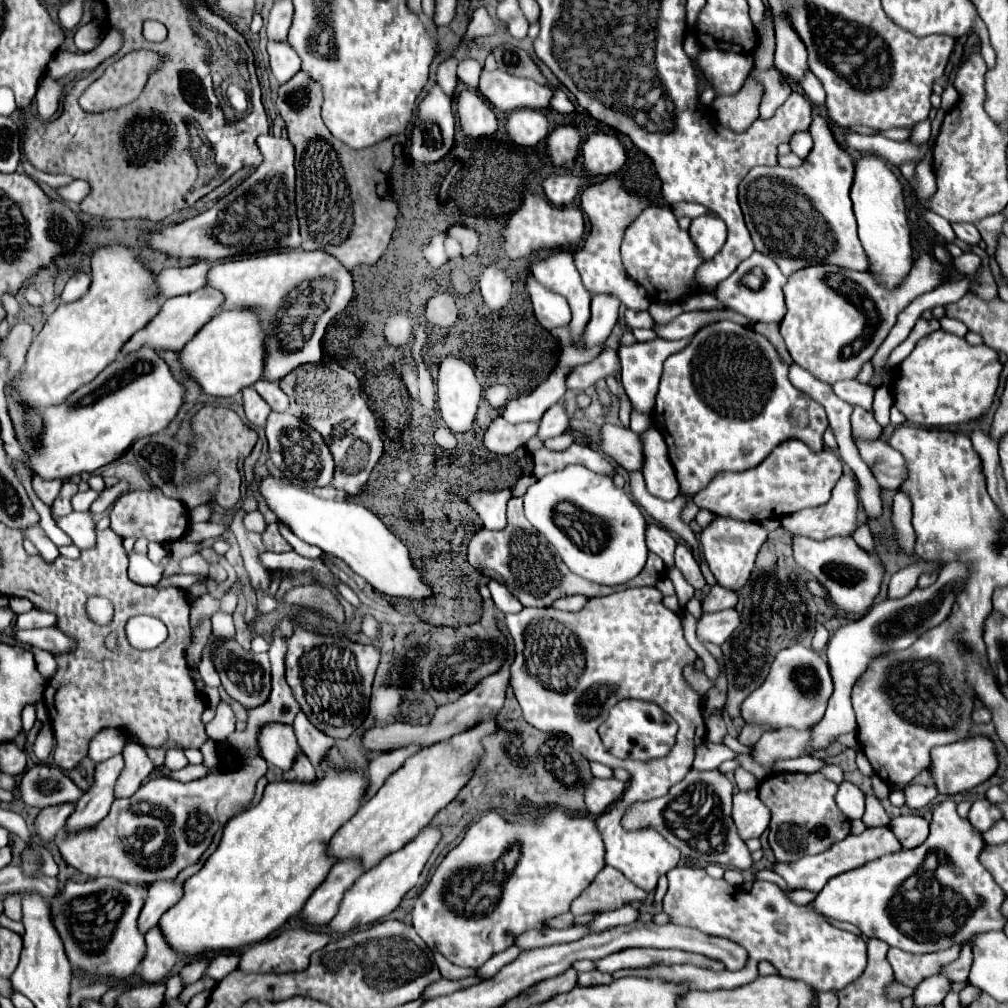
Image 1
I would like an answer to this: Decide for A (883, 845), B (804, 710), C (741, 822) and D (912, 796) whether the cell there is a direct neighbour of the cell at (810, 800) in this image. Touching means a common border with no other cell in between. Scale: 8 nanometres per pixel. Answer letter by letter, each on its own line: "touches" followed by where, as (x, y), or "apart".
A: touches (815, 853)
B: apart
C: touches (764, 805)
D: apart

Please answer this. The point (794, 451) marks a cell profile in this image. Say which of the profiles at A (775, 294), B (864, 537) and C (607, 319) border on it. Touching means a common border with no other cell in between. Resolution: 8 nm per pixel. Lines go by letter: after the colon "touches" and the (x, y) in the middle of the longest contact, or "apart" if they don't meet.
A: apart
B: apart
C: apart

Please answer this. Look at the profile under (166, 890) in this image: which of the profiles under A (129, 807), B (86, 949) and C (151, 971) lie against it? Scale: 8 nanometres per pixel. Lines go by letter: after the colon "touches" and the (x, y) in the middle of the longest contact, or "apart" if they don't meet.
A: touches (161, 880)
B: touches (140, 912)
C: touches (150, 928)

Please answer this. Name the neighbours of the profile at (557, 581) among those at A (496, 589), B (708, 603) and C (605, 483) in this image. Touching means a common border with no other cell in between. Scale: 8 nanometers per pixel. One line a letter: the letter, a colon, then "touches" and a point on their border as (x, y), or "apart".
A: touches (508, 591)
B: apart
C: touches (560, 554)

